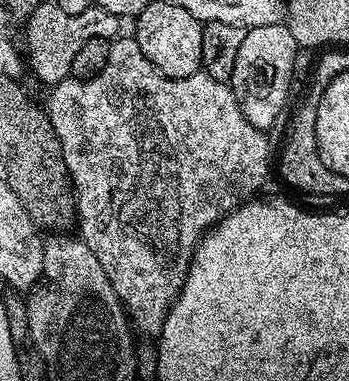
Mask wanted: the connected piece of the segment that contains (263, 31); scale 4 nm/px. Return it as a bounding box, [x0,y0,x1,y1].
[229,22,296,132]

